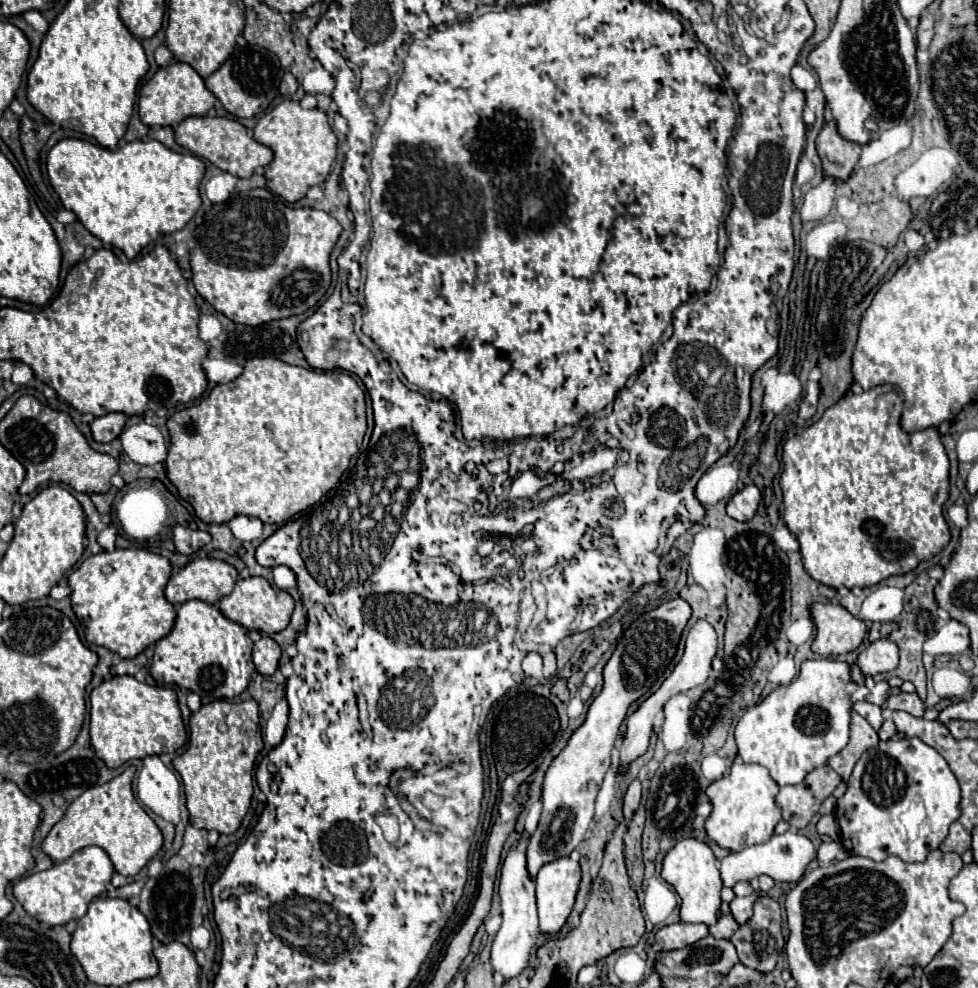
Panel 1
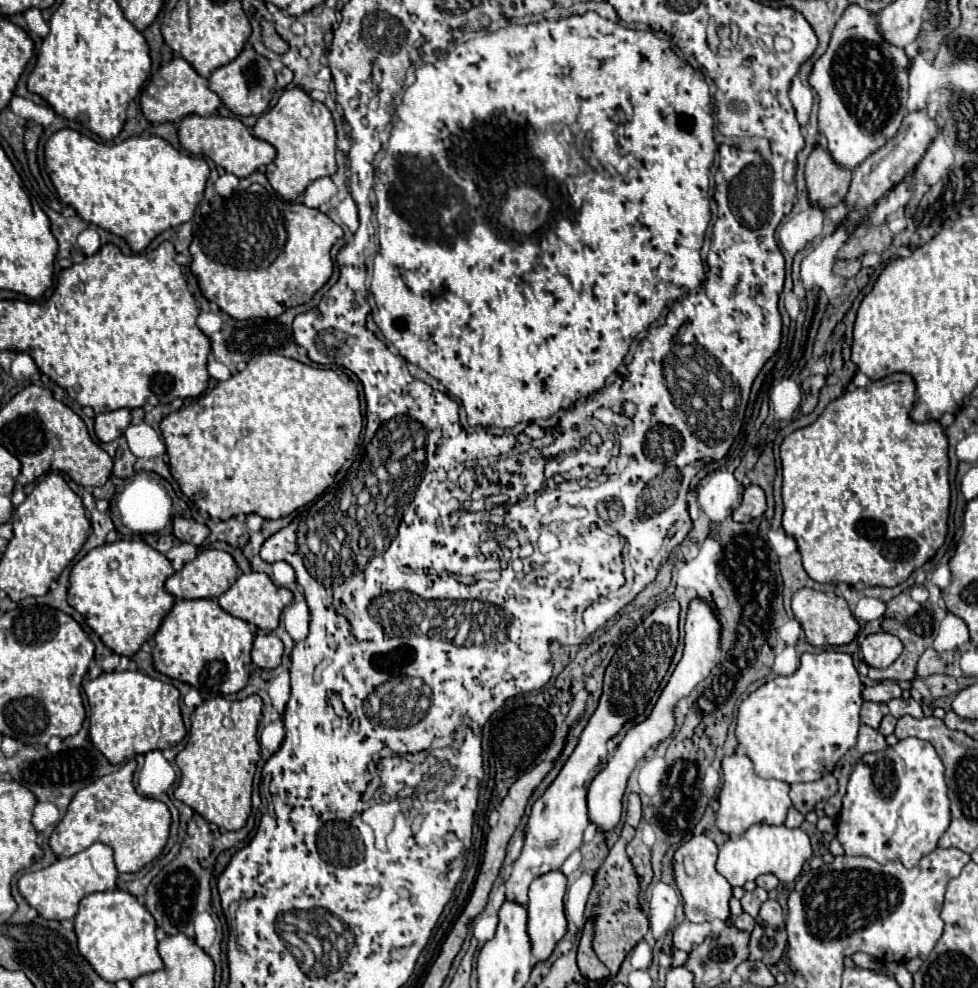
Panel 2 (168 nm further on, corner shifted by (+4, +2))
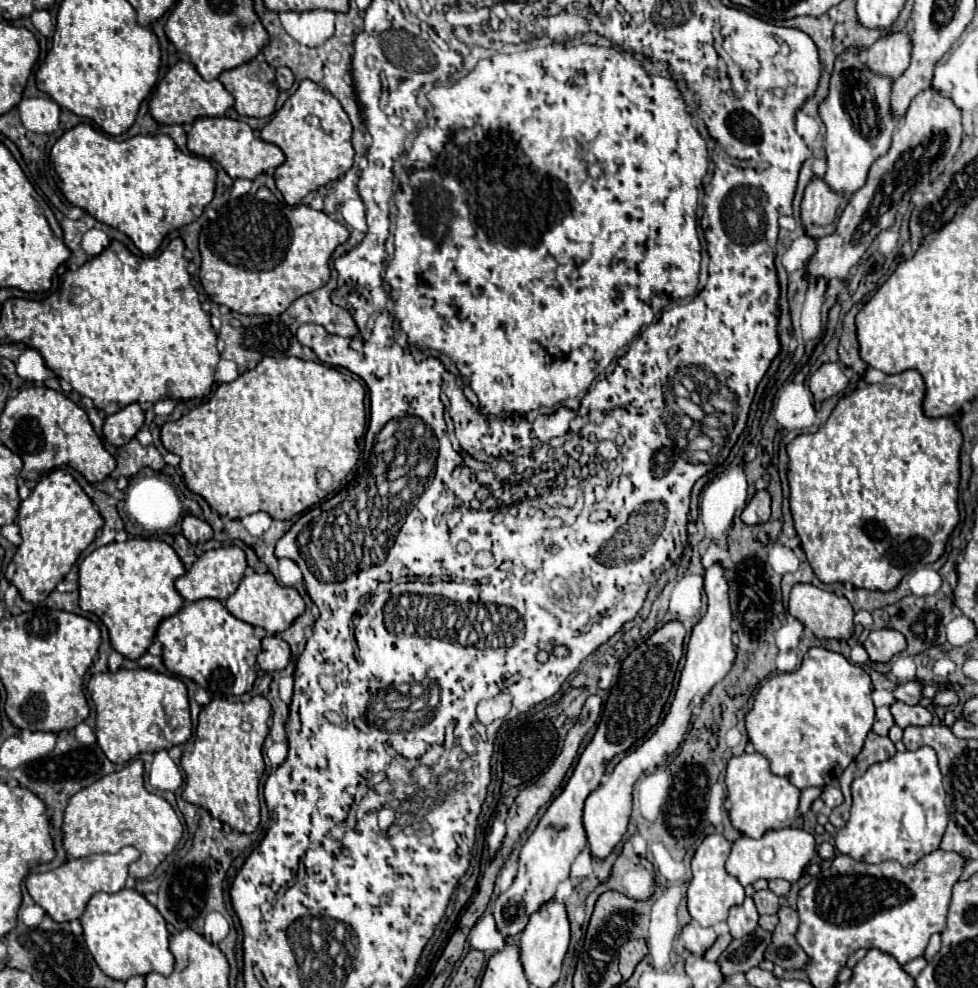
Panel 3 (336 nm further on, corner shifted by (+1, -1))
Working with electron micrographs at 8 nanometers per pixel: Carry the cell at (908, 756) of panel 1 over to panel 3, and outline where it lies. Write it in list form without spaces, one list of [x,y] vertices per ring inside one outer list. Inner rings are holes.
[[[920,747],[916,751],[896,753],[888,761],[872,765],[868,773],[852,783],[852,809],[848,823],[838,831],[834,845],[840,853],[850,855],[856,861],[880,863],[894,859],[904,867],[912,867],[920,857],[940,847],[944,829],[948,825],[948,809],[944,805],[942,773],[938,769],[938,757],[932,747]]]

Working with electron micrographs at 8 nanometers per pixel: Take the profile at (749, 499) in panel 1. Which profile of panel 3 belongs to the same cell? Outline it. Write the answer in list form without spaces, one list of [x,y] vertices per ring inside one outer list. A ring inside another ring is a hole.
[[[756,491],[754,497],[750,499],[750,503],[746,505],[746,509],[742,511],[740,519],[746,525],[766,523],[770,519],[770,495],[768,495],[768,491]]]

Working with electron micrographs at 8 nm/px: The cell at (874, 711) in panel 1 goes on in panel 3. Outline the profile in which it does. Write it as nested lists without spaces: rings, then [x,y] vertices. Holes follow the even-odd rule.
[[[876,707],[876,719],[874,719],[874,727],[872,731],[878,735],[888,735],[888,729],[894,725],[892,713],[888,707]]]

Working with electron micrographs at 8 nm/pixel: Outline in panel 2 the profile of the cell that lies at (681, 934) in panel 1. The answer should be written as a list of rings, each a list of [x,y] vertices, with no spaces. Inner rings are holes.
[[[685,920],[683,924],[679,924],[673,932],[673,946],[685,952],[691,952],[693,948],[697,948],[707,936],[711,934],[711,924],[703,922],[703,924],[695,924]]]

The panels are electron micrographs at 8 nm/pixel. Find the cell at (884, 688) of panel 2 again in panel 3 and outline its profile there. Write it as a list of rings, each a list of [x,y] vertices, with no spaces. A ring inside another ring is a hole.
[[[908,681],[906,685],[902,683],[892,691],[892,695],[896,701],[902,701],[906,705],[916,705],[920,701],[920,683],[916,681]]]

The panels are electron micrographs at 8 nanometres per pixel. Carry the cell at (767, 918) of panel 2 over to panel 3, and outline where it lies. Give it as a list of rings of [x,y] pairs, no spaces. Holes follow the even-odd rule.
[[[790,907],[778,909],[778,925],[772,933],[772,945],[766,949],[764,957],[782,969],[802,969],[806,963],[806,953],[796,943],[798,913]]]

